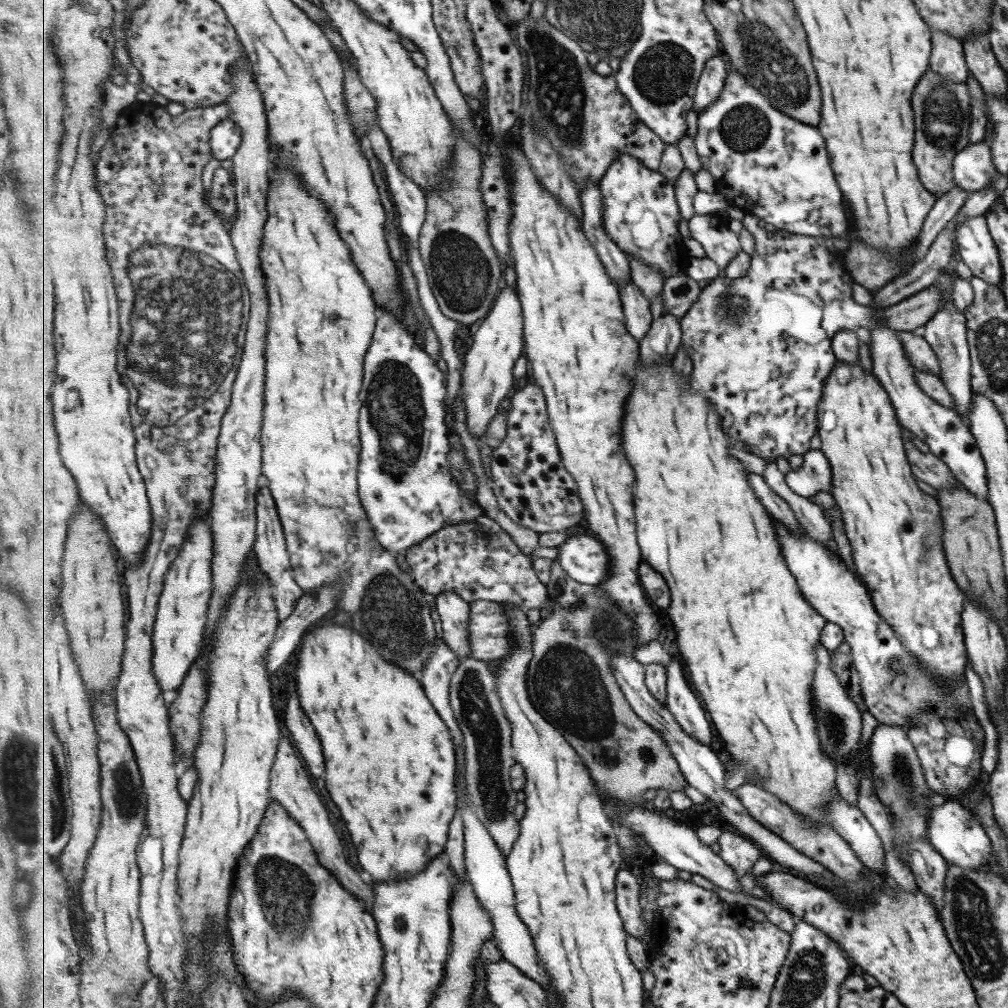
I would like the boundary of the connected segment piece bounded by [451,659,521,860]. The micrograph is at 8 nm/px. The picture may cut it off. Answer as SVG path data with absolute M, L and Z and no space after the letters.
M466 660L461 664L452 679L451 697L452 708L456 713L456 720L460 722L461 731L464 732L466 740L467 758L467 789L473 799L473 807L480 817L483 825L492 832L493 838L497 841L497 847L505 853L505 860L511 855L515 841L521 835L520 820L515 820L513 812L517 806L517 790L511 784L511 767L517 764L515 753L512 748L513 729L507 720L504 707L502 706L500 695L497 689L496 662L487 660Z

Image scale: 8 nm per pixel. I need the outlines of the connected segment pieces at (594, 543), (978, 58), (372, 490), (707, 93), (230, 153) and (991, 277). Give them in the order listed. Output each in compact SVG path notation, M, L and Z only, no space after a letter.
M590 533L571 536L559 546L556 558L561 561L561 567L581 584L598 586L612 575L608 548Z
M981 31L963 41L962 49L967 70L979 83L985 95L1007 99L1007 78L991 51L987 35Z
M385 307L379 308L379 317L377 321L376 331L374 332L374 340L372 347L369 348L367 359L365 360L364 372L364 390L360 396L363 398L364 406L360 410L360 438L362 442L360 468L358 471L358 481L360 484L360 498L365 506L365 512L368 513L369 520L372 521L373 530L377 534L377 540L381 542L383 548L389 548L389 552L401 553L406 552L411 547L423 543L429 536L437 534L443 527L447 527L453 523L465 523L483 515L483 509L474 501L464 496L461 492L460 485L453 476L452 461L449 455L452 454L452 444L450 442L450 429L445 424L445 400L448 398L448 377L439 370L439 366L435 365L435 359L431 358L422 346L419 339L415 335L411 335L404 330L402 324L397 321L395 313L391 313Z
M723 54L715 55L709 62L705 63L704 74L698 83L693 104L693 110L699 115L701 111L711 106L715 99L721 95L725 88L727 79L727 62L723 60Z
M227 118L213 127L212 145L213 154L217 160L232 159L240 150L241 143L244 142L244 133L241 132L239 124Z
M983 215L963 219L954 228L957 254L979 280L1001 286L1001 268L996 245L990 238Z

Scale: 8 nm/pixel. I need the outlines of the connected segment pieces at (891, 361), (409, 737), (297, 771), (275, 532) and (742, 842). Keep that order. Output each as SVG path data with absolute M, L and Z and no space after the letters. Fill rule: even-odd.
M869 304L867 308L872 313L877 312L877 315L873 315L875 318L873 327L868 329L871 373L885 389L895 411L897 422L901 427L909 429L915 437L923 440L933 456L943 460L957 483L960 483L972 495L986 498L988 483L985 475L985 463L981 459L968 425L955 411L937 404L919 388L915 375L913 375L915 368L905 357L903 346L898 338L898 331L881 321L879 312L883 312L885 306Z
M331 620L325 621L320 626L313 626L304 636L302 644L298 652L295 654L296 663L296 688L303 711L309 716L311 723L317 728L317 734L323 742L325 748L325 756L327 756L327 788L335 800L335 804L339 806L343 818L349 824L349 830L353 834L357 852L359 852L359 860L363 864L363 868L371 874L375 874L375 882L383 883L395 879L403 879L417 875L419 871L425 871L425 867L437 858L437 855L443 854L445 844L449 842L449 824L455 818L457 812L457 792L455 785L455 777L457 776L457 760L456 746L453 743L453 734L445 724L444 718L437 713L433 707L432 701L425 693L424 685L420 682L419 677L413 675L409 670L391 664L389 660L385 660L377 648L371 644L371 640L367 640L365 636L361 636L359 632L355 632L349 626L341 626L335 624ZM317 714L341 714L341 716L317 716Z
M287 734L281 735L280 749L276 755L276 764L272 772L272 801L279 801L283 807L300 823L300 826L308 832L309 839L312 840L313 847L316 848L317 857L321 863L329 869L329 871L337 875L337 879L344 884L353 895L357 895L359 899L363 899L367 903L367 911L373 912L375 906L377 892L374 892L373 883L367 880L366 876L359 876L359 872L349 866L347 856L345 856L345 848L343 848L343 840L337 834L337 828L333 824L333 820L329 818L329 810L325 806L325 802L321 800L321 794L315 792L311 776L305 768L305 762L299 758L298 750L295 750L291 742L291 738Z
M265 476L261 478L260 490L257 491L257 542L255 546L256 556L260 568L269 575L273 584L273 595L276 596L277 611L280 612L281 623L287 620L295 607L303 597L303 587L295 580L295 571L293 570L290 552L287 548L284 526L282 525L279 511L273 498L271 489L267 486Z
M725 828L719 838L719 854L739 877L747 876L765 855L753 840Z

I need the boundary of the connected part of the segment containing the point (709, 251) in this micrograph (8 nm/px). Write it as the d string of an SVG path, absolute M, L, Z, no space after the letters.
M699 215L689 222L691 238L698 241L706 253L721 268L726 269L741 252L739 234L719 215Z

